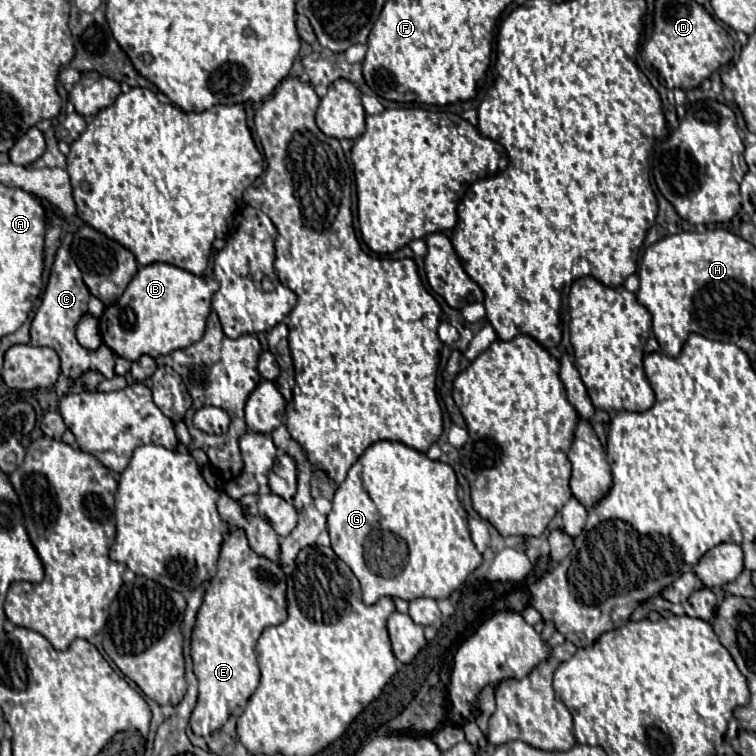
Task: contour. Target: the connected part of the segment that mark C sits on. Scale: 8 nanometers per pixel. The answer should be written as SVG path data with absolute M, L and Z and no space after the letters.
M61 247L57 251L51 275L49 275L49 283L45 287L43 293L43 301L41 307L37 309L33 323L31 323L31 345L45 345L45 347L53 347L61 359L61 373L69 379L77 379L81 377L81 373L85 373L87 369L95 369L101 371L107 379L111 379L113 367L115 367L115 353L107 347L101 345L97 351L89 351L85 347L79 345L77 337L75 337L75 327L81 321L81 317L87 313L87 303L89 303L89 289L81 279L81 271L75 265L75 261L71 259L69 251L65 247Z

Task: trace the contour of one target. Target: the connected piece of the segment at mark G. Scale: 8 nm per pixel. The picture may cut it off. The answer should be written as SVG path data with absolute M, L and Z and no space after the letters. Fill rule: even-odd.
M377 441L373 443L369 449L365 449L365 453L357 459L357 463L349 469L347 479L337 487L335 497L333 497L333 509L327 515L329 523L329 535L331 535L331 547L337 553L339 559L343 559L353 573L357 575L361 589L363 589L363 603L365 605L373 605L377 599L381 599L383 595L389 597L401 597L405 601L413 601L419 597L431 597L431 599L445 599L449 597L467 577L473 569L477 569L481 565L481 553L477 551L475 543L471 541L471 535L467 531L467 513L457 497L457 479L455 479L455 471L451 469L451 465L441 463L441 461L431 461L425 453L411 449L399 441Z

